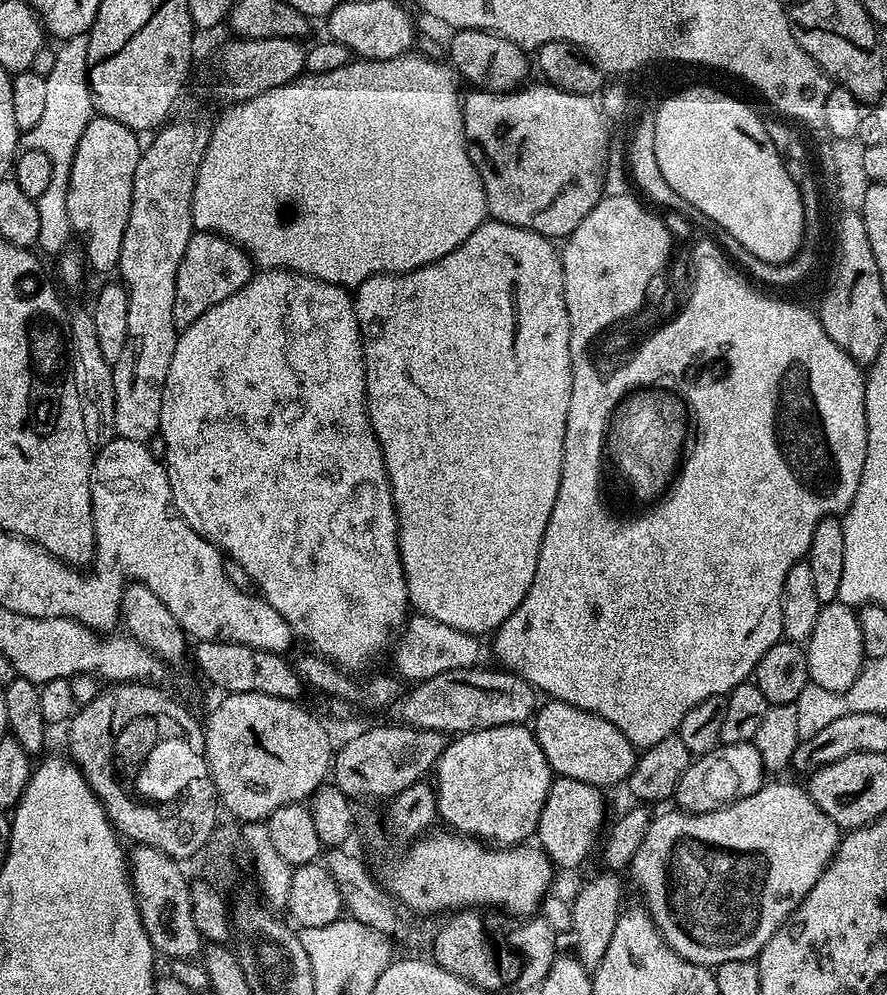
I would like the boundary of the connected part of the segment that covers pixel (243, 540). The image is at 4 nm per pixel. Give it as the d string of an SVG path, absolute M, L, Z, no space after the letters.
M260 270L253 275L251 280L246 282L246 286L242 286L242 290L230 294L230 298L226 298L218 306L210 306L210 310L206 310L206 314L199 316L189 328L183 329L183 331L177 335L176 345L174 346L174 358L170 358L170 370L164 383L162 414L160 415L160 431L158 436L159 439L164 439L162 460L168 470L170 490L172 491L172 500L176 503L176 511L179 512L185 522L189 524L203 540L210 541L214 547L220 549L221 553L223 553L227 559L239 562L239 564L250 573L250 578L256 580L259 595L270 606L274 606L274 610L278 610L278 614L282 614L282 618L286 618L286 622L299 639L301 636L306 643L312 644L310 648L313 653L319 654L324 659L331 661L340 669L356 674L359 668L366 667L388 643L389 647L389 645L397 639L398 633L406 623L406 613L410 608L408 603L408 587L406 586L406 578L402 570L402 562L400 561L400 524L396 521L396 505L392 502L392 487L386 474L386 466L382 458L380 443L374 434L372 423L368 417L364 343L360 337L360 327L356 321L356 305L353 297L350 295L349 289L338 284L327 284L321 280L316 280L312 276L304 276L301 272Z

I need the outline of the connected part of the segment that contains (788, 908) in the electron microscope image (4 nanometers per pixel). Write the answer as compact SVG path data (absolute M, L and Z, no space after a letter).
M765 783L754 794L716 812L671 811L651 817L630 873L644 895L643 907L664 941L682 958L705 966L756 960L766 942L828 869L842 839L840 827L796 784Z

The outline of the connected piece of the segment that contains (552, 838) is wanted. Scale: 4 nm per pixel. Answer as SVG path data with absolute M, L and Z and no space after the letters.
M561 776L553 779L542 806L535 839L557 869L576 868L592 852L604 824L605 793L593 784Z

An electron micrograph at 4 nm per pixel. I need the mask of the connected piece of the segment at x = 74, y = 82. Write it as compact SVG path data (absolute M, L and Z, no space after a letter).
M87 35L71 36L56 48L54 66L50 69L50 74L44 77L44 81L46 82L46 102L42 105L42 118L38 121L38 126L34 126L30 131L23 133L22 144L24 148L38 150L41 154L46 154L46 158L50 158L50 162L54 166L46 190L36 199L38 223L41 225L38 230L38 248L41 253L53 252L53 254L59 254L69 247L74 240L70 214L66 214L66 194L70 186L70 166L74 162L74 154L78 150L78 141L81 140L83 132L86 131L86 126L92 121L94 115L92 91L88 85Z

